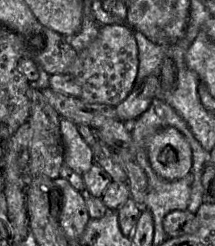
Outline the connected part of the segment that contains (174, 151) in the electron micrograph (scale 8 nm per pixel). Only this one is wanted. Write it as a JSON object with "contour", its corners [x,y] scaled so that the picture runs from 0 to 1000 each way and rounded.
{"contour":[[[805,516],[721,537],[684,577],[679,622],[712,695],[805,736],[865,715],[893,683],[893,602],[851,545]]]}

